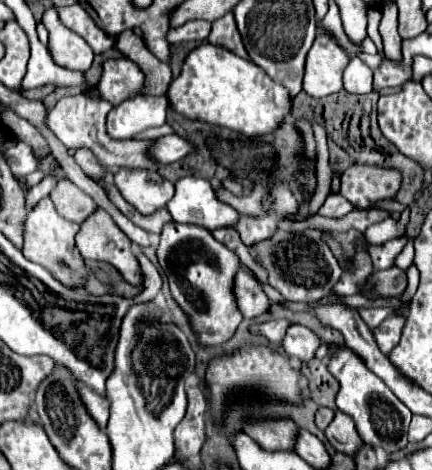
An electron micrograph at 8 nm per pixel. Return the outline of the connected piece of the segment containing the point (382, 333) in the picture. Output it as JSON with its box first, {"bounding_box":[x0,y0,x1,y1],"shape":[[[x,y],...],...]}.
{"bounding_box":[374,314,406,354],"shape":[[[392,314],[388,316],[382,326],[374,328],[374,338],[380,346],[380,350],[384,354],[390,354],[392,348],[400,342],[400,336],[402,336],[402,330],[404,330],[404,324],[406,324],[406,316],[398,316],[398,314]]]}

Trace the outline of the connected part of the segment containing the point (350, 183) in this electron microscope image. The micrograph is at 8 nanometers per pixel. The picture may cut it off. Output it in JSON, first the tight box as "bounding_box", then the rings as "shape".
{"bounding_box":[340,164,400,208],"shape":[[[364,164],[350,166],[340,176],[340,194],[356,208],[372,208],[376,200],[392,198],[400,188],[400,172]]]}

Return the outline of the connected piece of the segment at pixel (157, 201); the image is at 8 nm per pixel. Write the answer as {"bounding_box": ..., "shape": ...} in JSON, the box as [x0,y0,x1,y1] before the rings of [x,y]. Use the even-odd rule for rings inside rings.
{"bounding_box":[114,170,174,214],"shape":[[[116,170],[114,184],[140,214],[154,214],[166,208],[174,196],[174,184],[152,170]]]}

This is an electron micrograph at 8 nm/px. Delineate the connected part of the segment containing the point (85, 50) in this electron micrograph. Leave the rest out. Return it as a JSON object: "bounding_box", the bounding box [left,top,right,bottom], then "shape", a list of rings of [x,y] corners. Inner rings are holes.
{"bounding_box":[42,6,94,70],"shape":[[[50,6],[44,12],[42,24],[50,34],[48,48],[58,64],[72,70],[88,70],[92,66],[92,58],[94,58],[92,48],[86,44],[82,36],[78,36],[76,32],[72,32],[62,24],[56,6]]]}

